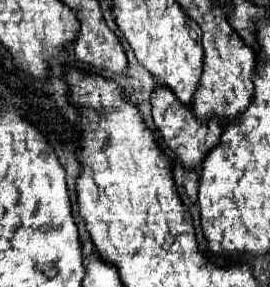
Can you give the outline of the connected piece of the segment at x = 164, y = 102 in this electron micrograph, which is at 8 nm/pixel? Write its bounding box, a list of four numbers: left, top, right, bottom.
[152,86,222,170]

